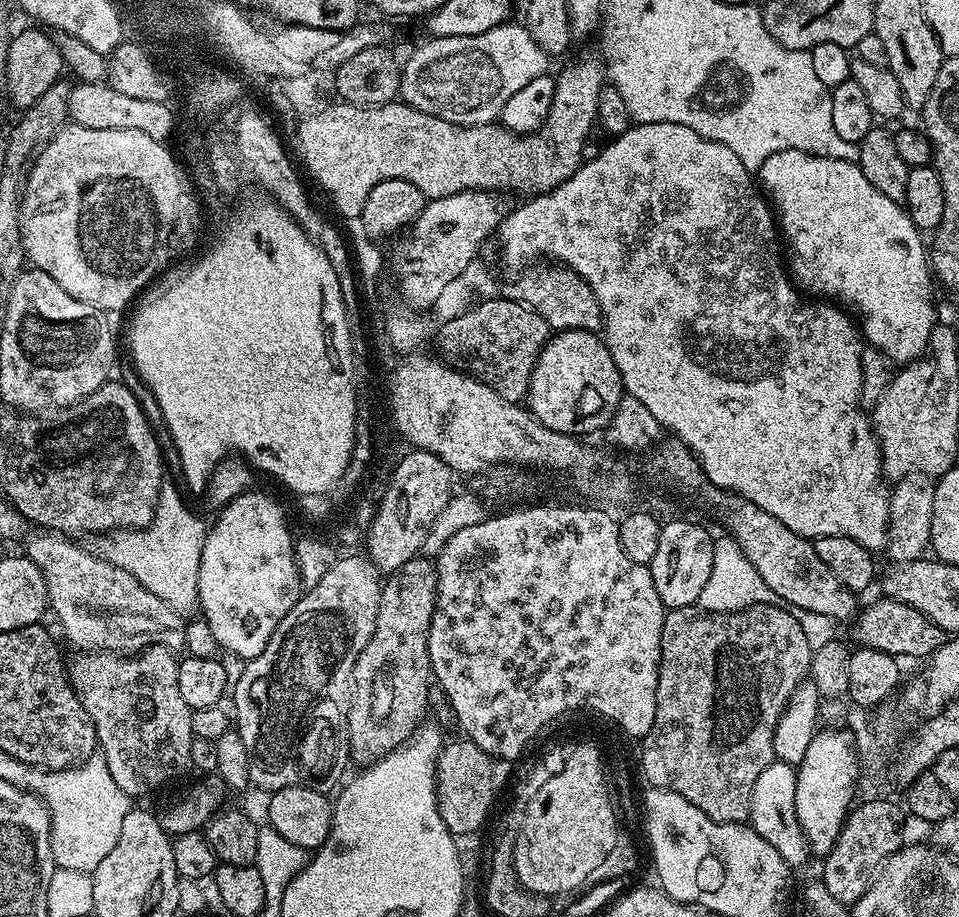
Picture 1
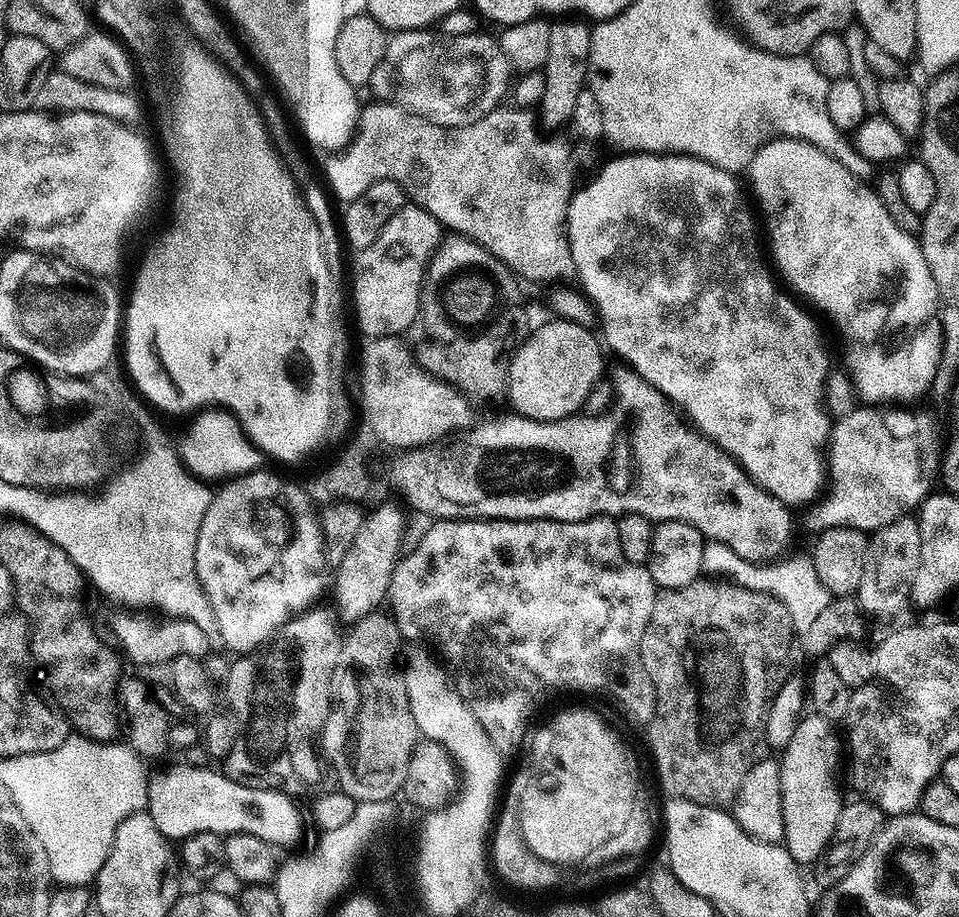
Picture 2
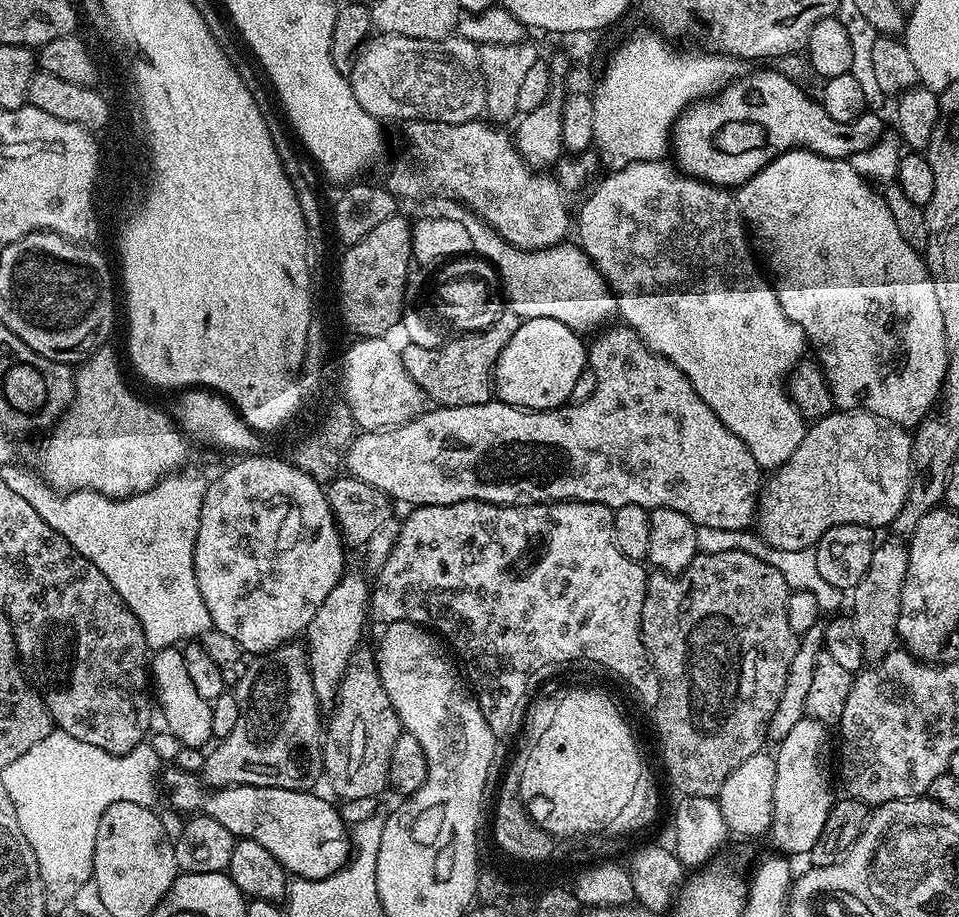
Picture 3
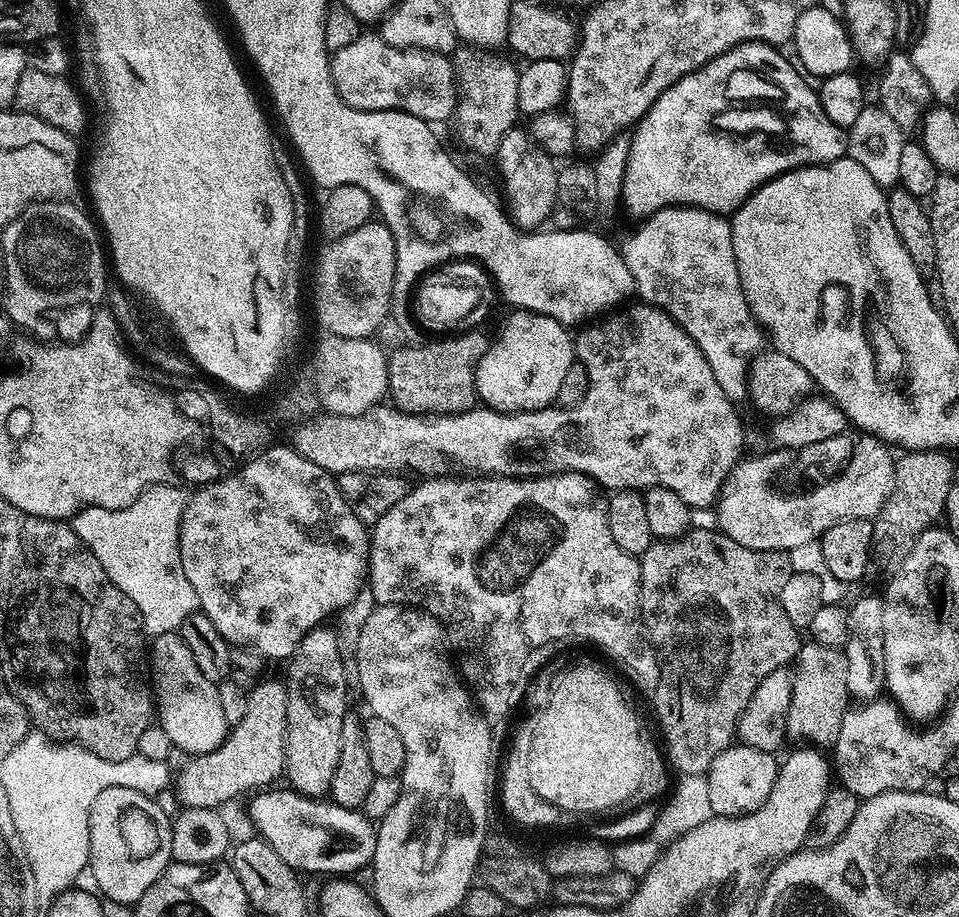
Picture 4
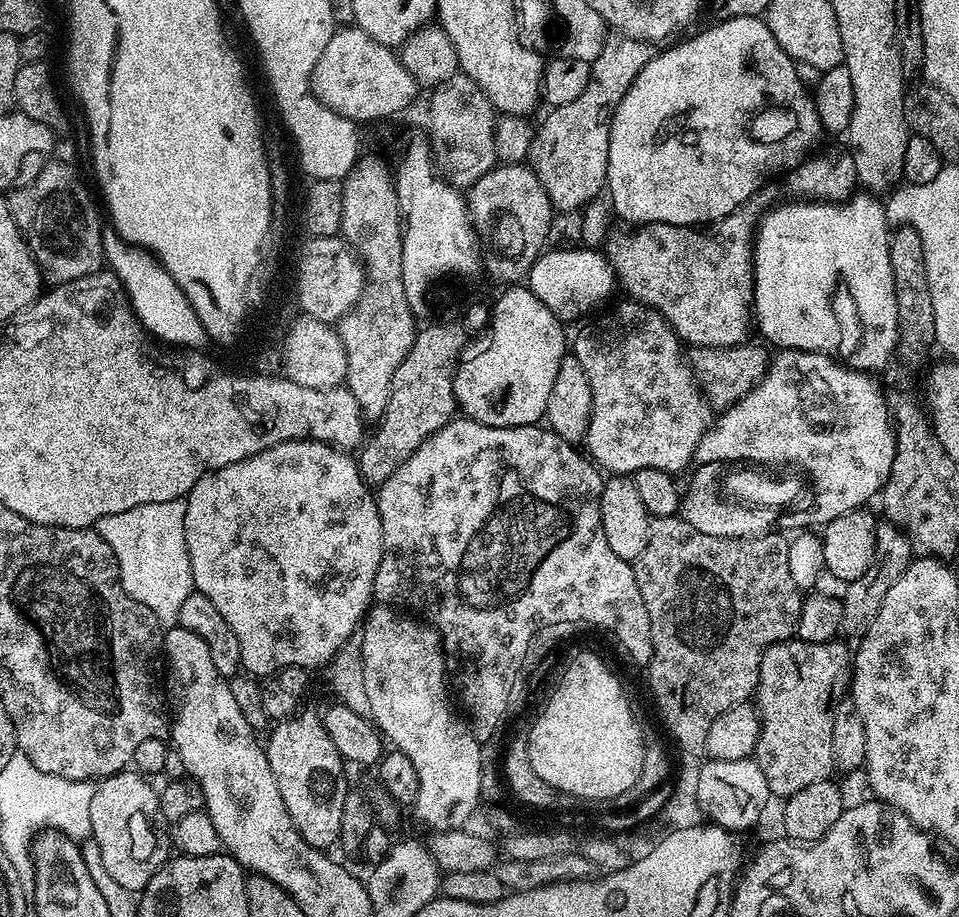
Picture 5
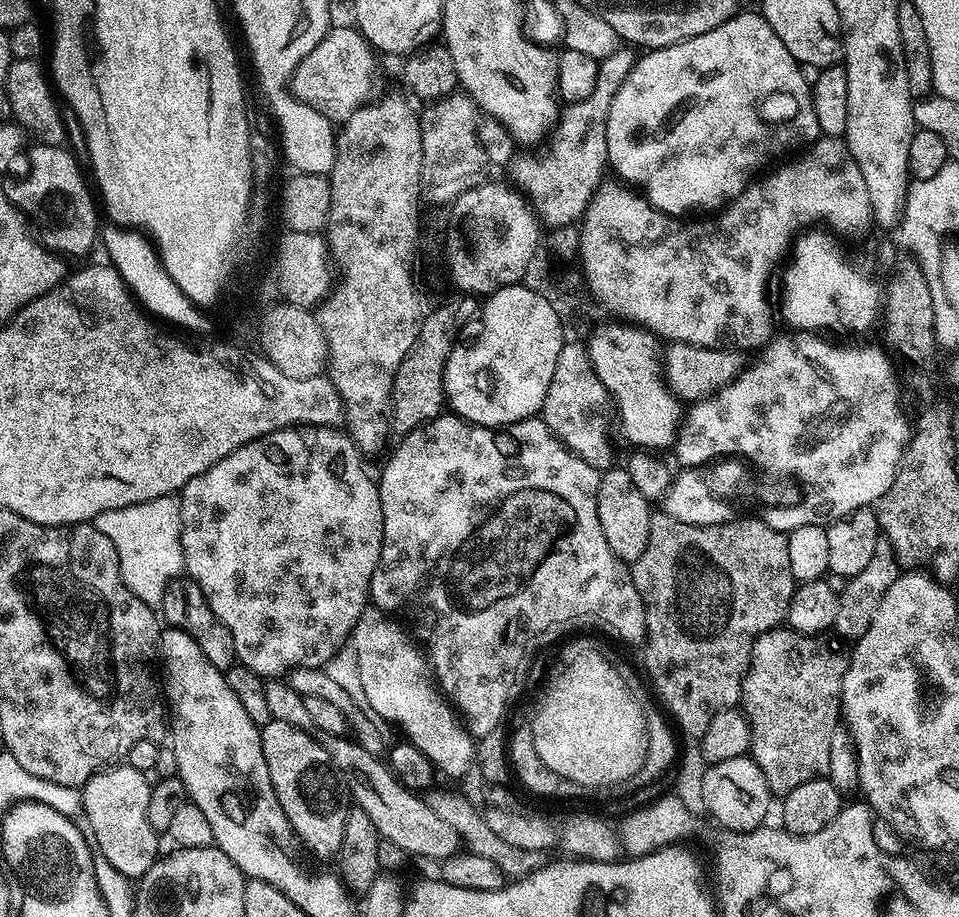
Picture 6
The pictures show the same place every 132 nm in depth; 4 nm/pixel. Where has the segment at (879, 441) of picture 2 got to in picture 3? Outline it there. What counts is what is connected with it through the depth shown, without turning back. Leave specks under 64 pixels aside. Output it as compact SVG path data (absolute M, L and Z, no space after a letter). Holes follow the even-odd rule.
M833 410L830 415L821 420L815 421L805 431L804 438L798 450L794 450L792 457L782 465L781 468L775 469L771 473L772 476L767 477L766 483L763 485L760 499L758 501L758 511L754 521L755 527L758 529L758 535L769 549L781 552L782 550L802 550L803 548L815 549L816 544L822 538L822 534L826 534L826 530L830 530L834 526L842 526L843 524L867 524L873 530L879 530L880 527L891 525L892 521L902 510L902 506L906 502L910 490L914 483L914 455L913 455L914 436L909 429L903 428L900 424L895 424L889 420L878 418L872 412L857 410L855 412L846 412L843 410Z

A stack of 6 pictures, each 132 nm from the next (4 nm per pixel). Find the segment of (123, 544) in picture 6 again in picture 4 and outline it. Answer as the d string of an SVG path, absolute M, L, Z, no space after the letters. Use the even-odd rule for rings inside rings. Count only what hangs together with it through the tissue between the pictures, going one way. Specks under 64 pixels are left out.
M179 484L150 486L125 508L84 508L71 517L72 528L88 549L102 562L102 570L138 606L149 637L175 632L198 605L194 586L182 570L180 523L186 492Z

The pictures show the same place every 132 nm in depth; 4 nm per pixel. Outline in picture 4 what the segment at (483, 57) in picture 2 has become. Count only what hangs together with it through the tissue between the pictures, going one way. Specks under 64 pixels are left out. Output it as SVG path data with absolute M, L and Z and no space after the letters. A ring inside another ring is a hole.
M362 34L350 46L331 53L332 77L338 94L359 112L405 112L429 122L453 115L456 106L456 72L443 52L395 48L379 34Z

